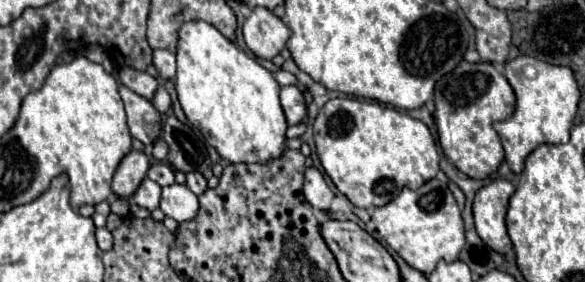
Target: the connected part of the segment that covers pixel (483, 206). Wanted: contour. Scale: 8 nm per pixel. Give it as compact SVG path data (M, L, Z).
M494 179L476 193L472 203L478 237L490 249L496 249L496 253L502 253L502 255L512 249L512 241L504 225L508 199L512 193L514 193L514 185L510 181Z

